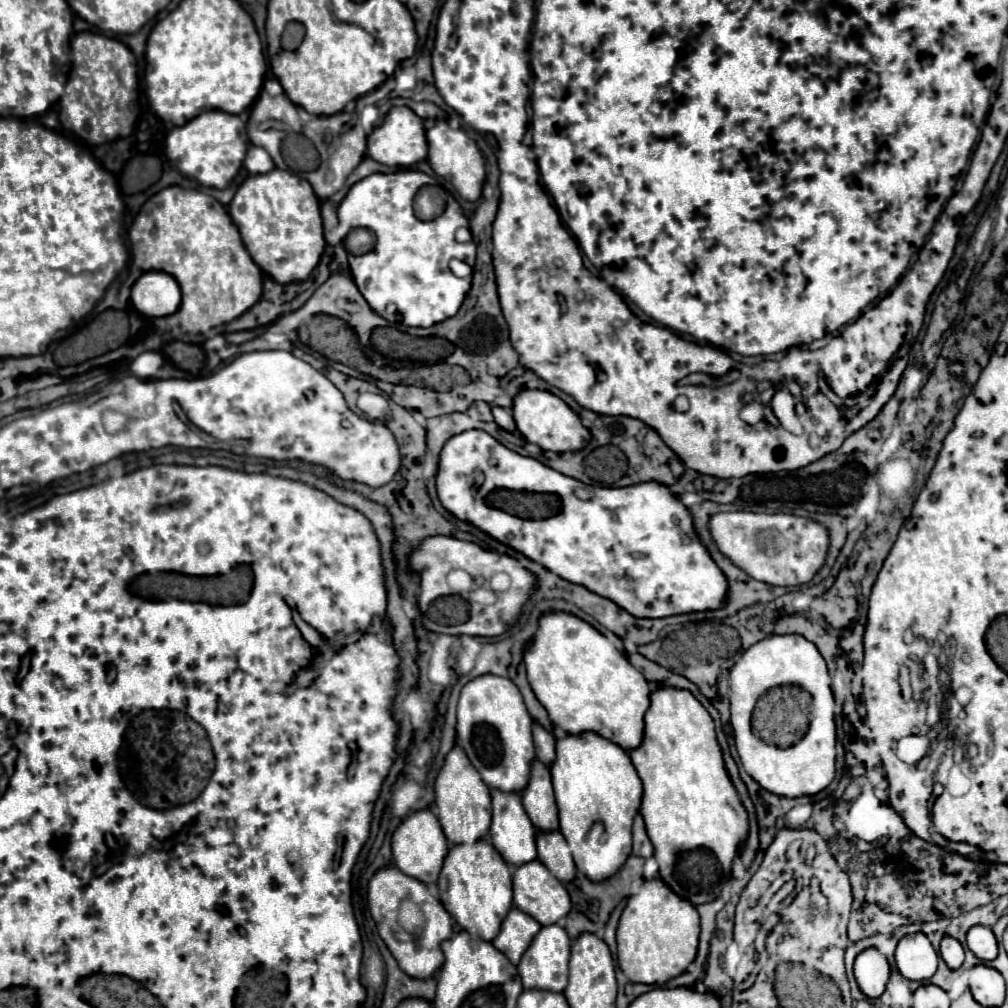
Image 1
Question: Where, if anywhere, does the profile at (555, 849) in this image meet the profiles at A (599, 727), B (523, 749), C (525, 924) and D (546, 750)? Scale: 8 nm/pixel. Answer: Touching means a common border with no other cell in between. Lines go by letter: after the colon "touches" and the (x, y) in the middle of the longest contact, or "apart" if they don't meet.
A: apart
B: apart
C: apart
D: apart

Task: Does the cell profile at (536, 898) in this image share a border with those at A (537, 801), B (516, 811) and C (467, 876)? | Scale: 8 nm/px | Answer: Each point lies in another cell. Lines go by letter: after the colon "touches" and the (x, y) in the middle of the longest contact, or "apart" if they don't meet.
A: apart
B: touches (524, 862)
C: touches (512, 887)

